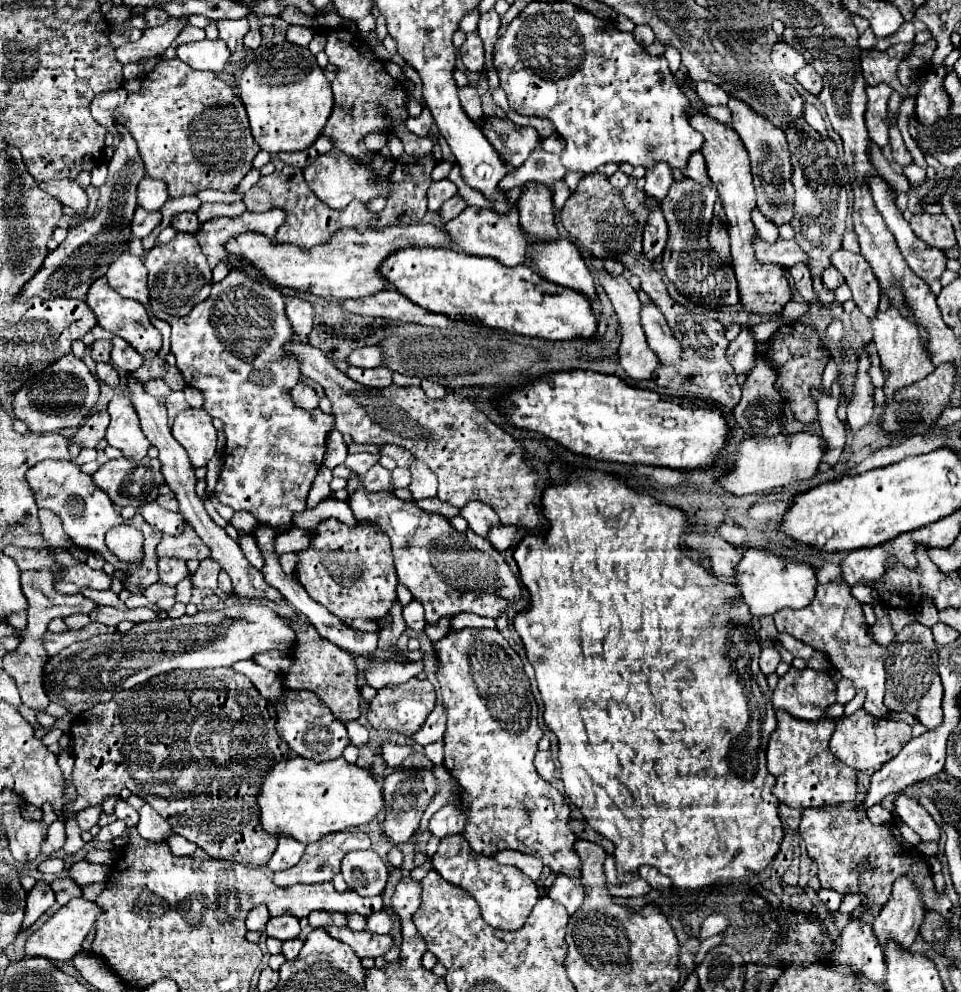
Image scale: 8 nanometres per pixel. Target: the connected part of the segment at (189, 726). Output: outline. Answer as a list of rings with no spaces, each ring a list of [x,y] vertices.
[[[213,668],[209,672],[181,672],[181,670],[167,672],[165,676],[147,680],[145,684],[141,684],[137,688],[117,692],[109,702],[95,704],[93,708],[75,716],[75,720],[71,724],[71,738],[75,740],[73,786],[77,790],[77,796],[83,798],[89,806],[99,806],[99,804],[103,804],[105,796],[119,796],[121,788],[129,788],[135,796],[141,796],[145,802],[149,802],[155,808],[155,812],[161,814],[171,824],[173,832],[177,832],[177,834],[185,836],[189,842],[197,844],[211,858],[229,860],[229,862],[237,862],[237,864],[245,864],[245,866],[265,866],[275,852],[277,838],[265,836],[265,832],[261,832],[261,824],[259,824],[259,816],[257,816],[257,798],[255,798],[257,784],[261,784],[261,776],[265,776],[265,772],[269,768],[273,768],[273,764],[289,758],[289,746],[279,738],[275,724],[277,724],[277,710],[259,696],[257,688],[251,684],[251,680],[247,676],[237,674],[233,668]]]

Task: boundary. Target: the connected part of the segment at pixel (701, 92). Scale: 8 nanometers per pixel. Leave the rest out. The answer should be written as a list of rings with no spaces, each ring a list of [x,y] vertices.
[[[713,82],[695,84],[695,92],[697,92],[699,100],[705,102],[705,104],[723,104],[723,106],[725,106],[727,100],[729,100],[727,92],[725,92],[721,86],[713,84]]]

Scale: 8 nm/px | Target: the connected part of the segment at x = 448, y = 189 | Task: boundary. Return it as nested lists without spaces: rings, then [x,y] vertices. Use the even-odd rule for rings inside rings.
[[[451,180],[433,182],[431,188],[429,188],[429,194],[427,194],[429,196],[429,210],[437,212],[441,208],[441,204],[455,194],[457,194],[457,186]]]

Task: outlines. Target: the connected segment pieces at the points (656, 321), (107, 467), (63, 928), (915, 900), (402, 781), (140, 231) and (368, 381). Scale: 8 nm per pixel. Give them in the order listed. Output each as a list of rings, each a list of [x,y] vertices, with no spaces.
[[[653,302],[643,304],[641,324],[643,324],[645,336],[649,340],[649,346],[657,352],[657,356],[661,356],[661,362],[665,366],[677,364],[681,360],[681,344],[673,336],[673,332],[667,326],[663,314],[655,308]]]
[[[117,458],[101,464],[101,468],[93,474],[93,482],[107,492],[117,506],[139,508],[141,504],[157,498],[157,488],[163,484],[159,470],[159,460],[143,458],[133,464],[131,460]]]
[[[85,898],[69,900],[69,904],[61,906],[39,930],[35,930],[29,936],[29,940],[25,944],[25,954],[27,956],[43,956],[43,958],[53,960],[53,962],[71,960],[73,954],[77,954],[81,950],[83,940],[89,934],[89,930],[95,926],[99,914],[103,914],[103,910],[95,902],[89,902]]]
[[[895,880],[889,902],[873,922],[873,932],[881,948],[885,948],[887,942],[895,942],[903,950],[911,948],[925,918],[919,896],[921,892],[917,892],[911,880]]]
[[[397,770],[383,780],[383,798],[385,798],[385,818],[383,818],[383,834],[391,838],[395,844],[409,842],[415,830],[419,828],[421,816],[425,808],[431,804],[435,796],[435,780],[429,770]]]
[[[137,206],[137,212],[133,216],[133,224],[131,224],[131,230],[133,230],[133,236],[135,238],[145,238],[153,232],[155,226],[161,224],[161,212],[149,212],[141,206]]]
[[[351,366],[347,376],[351,376],[351,380],[357,380],[359,384],[365,384],[369,388],[393,386],[393,378],[391,378],[393,374],[385,366],[377,366],[377,368],[357,368],[357,366]]]

